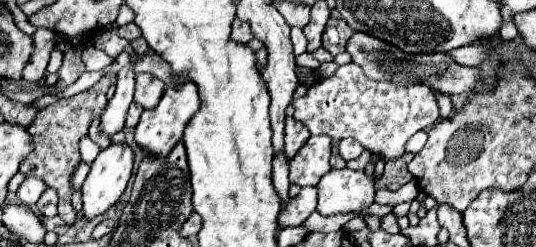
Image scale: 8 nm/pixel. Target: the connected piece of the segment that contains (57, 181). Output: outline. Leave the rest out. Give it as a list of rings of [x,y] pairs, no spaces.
[[[109,73],[109,75],[101,77],[91,89],[77,93],[69,99],[55,101],[53,105],[47,105],[45,109],[37,111],[33,123],[27,127],[27,131],[31,133],[31,139],[33,139],[33,151],[29,153],[29,157],[25,157],[21,161],[19,171],[27,177],[43,179],[51,189],[57,191],[57,195],[59,195],[59,217],[69,225],[75,221],[75,215],[77,215],[71,207],[71,195],[73,195],[71,177],[73,177],[73,169],[81,161],[79,141],[83,135],[87,135],[91,121],[95,117],[101,117],[101,113],[105,111],[105,107],[107,107],[105,95],[107,95],[107,89],[113,81],[115,81],[115,73]]]

